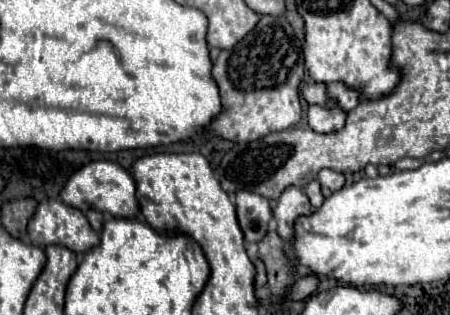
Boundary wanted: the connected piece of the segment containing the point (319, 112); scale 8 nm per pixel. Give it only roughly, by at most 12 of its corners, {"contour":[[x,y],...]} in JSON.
{"contour":[[332,98],[308,108],[316,132],[340,130],[346,112]]}

